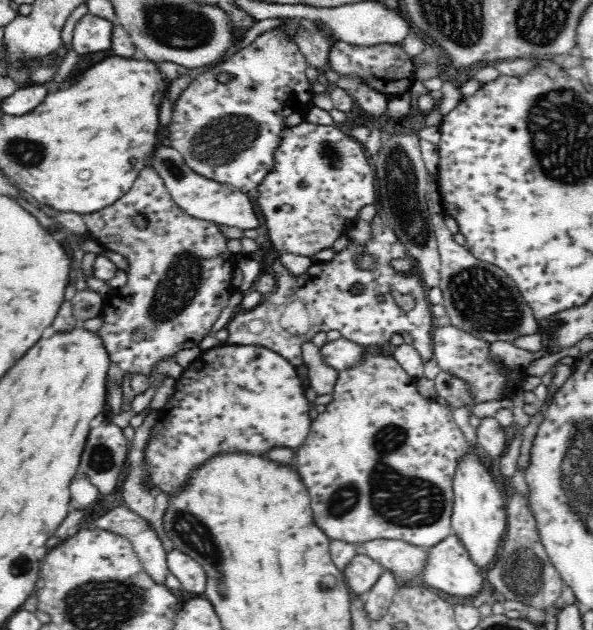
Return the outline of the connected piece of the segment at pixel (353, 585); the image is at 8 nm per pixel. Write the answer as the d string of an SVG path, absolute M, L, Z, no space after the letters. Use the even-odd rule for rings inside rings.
M356 554L343 571L350 592L362 597L377 584L377 580L383 576L384 568L370 556Z

